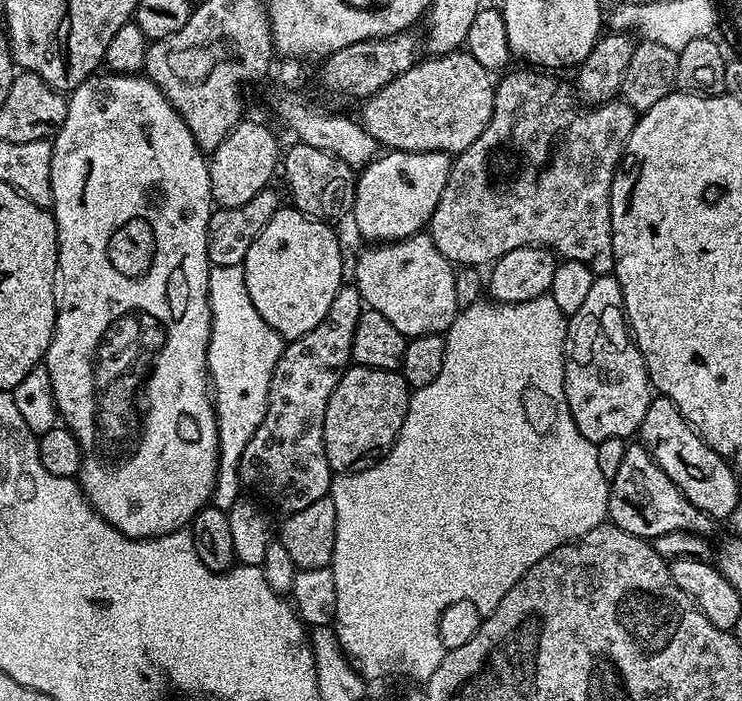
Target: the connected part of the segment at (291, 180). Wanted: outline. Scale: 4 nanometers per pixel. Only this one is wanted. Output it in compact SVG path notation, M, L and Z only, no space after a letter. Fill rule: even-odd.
M299 142L293 145L282 156L282 176L284 172L288 192L292 195L291 203L299 212L313 216L316 220L333 222L339 216L347 217L354 206L357 173L334 154L326 154L326 150L317 150L315 146Z

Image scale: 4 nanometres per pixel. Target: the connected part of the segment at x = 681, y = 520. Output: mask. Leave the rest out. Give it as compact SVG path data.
M639 442L628 444L626 454L622 454L622 466L618 466L618 474L614 474L614 478L608 485L608 520L630 534L645 538L670 534L670 530L708 534L714 527L712 517L706 515L702 510L698 510L698 506L694 506L694 502L690 502L686 498L686 494L682 494L682 490L678 490L678 486L674 486L674 482L670 482L670 478L666 478L666 474L662 474L659 466L653 462L652 455Z

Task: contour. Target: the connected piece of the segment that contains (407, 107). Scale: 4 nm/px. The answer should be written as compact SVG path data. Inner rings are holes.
M466 50L421 59L376 96L363 101L359 119L377 145L393 152L459 154L482 134L492 117L496 84L488 76L489 69L474 62Z

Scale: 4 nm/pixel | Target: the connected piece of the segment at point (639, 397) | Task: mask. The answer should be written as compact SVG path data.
M600 274L597 275L594 286L590 286L588 297L582 301L582 306L573 316L568 317L568 333L564 339L564 393L570 414L574 418L576 428L583 434L591 444L598 445L606 438L622 438L627 441L635 437L642 426L642 418L646 418L646 406L650 406L654 395L652 381L648 379L648 367L644 365L644 359L640 349L636 347L635 340L632 339L632 333L628 326L628 321L624 315L624 299L622 298L622 286L616 280L615 275Z

